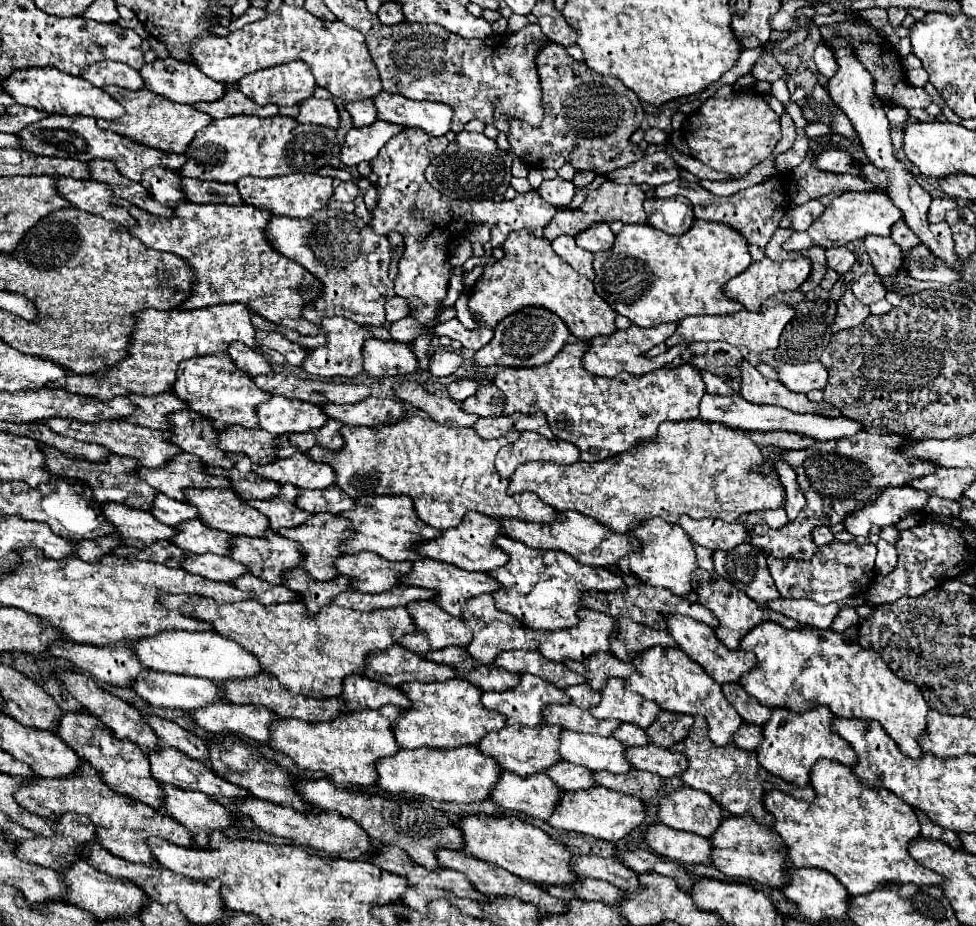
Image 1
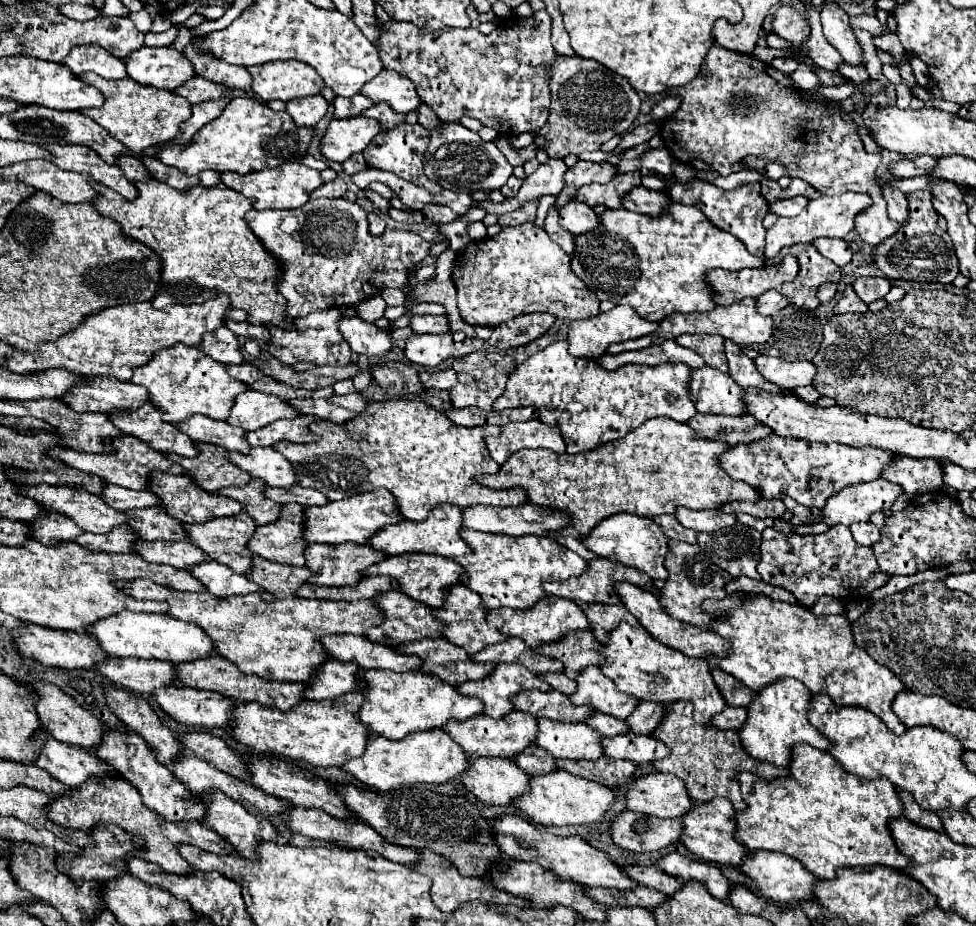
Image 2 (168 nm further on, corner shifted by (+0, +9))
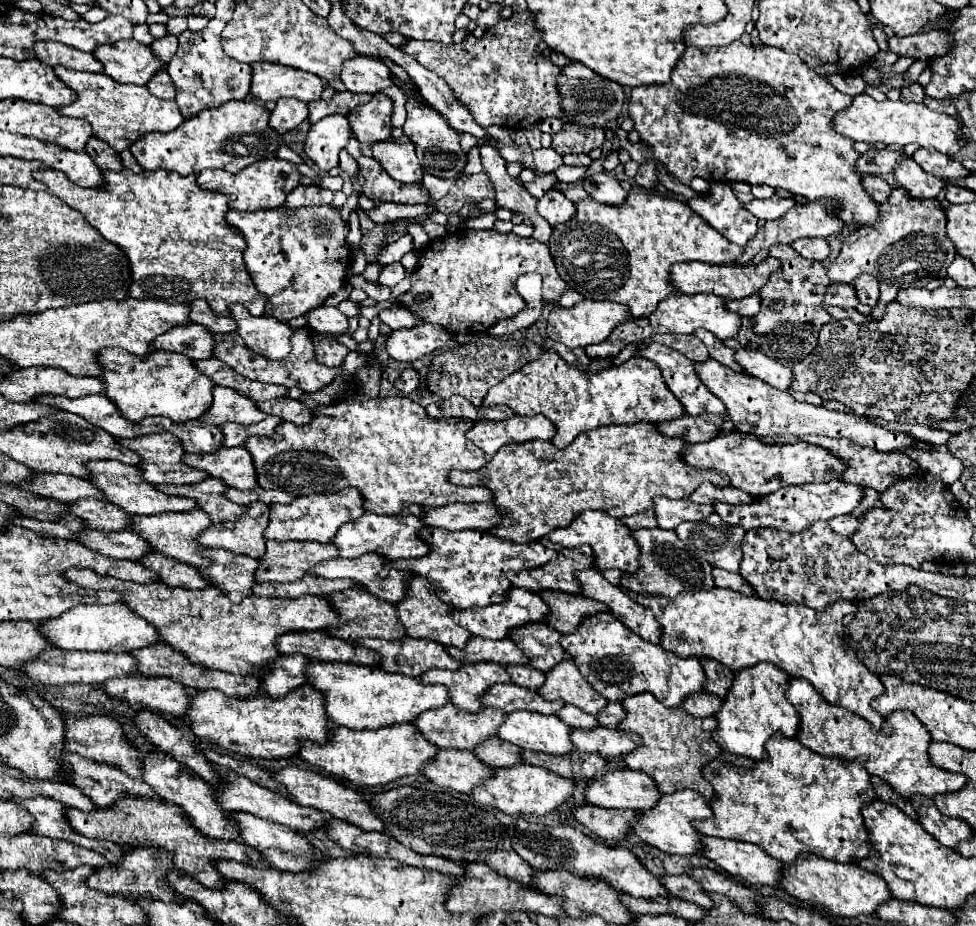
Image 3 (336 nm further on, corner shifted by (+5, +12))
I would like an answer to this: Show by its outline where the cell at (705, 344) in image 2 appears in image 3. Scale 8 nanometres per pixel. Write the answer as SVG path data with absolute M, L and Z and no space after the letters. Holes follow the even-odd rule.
M657 334L651 340L681 352L691 362L705 362L705 358L709 358L709 352L705 350L705 346L701 346L701 340L695 334L677 334L677 336L673 336L673 334Z

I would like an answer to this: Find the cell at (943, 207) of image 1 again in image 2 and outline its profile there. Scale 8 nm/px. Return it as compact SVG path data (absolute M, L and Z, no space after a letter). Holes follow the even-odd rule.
M916 191L908 195L910 203L910 223L902 227L894 237L888 237L874 249L876 265L886 273L888 279L904 279L904 281L938 281L938 283L952 283L958 269L958 259L954 253L954 245L946 231L938 227L938 213L932 207L932 193L930 191Z

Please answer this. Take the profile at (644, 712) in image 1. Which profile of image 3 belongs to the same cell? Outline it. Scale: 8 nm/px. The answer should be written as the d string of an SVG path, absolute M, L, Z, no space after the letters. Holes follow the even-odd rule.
M563 660L545 672L545 682L535 690L547 700L561 700L565 704L573 704L589 714L597 714L607 706L607 700L601 698L587 682L581 678L577 666L573 662Z

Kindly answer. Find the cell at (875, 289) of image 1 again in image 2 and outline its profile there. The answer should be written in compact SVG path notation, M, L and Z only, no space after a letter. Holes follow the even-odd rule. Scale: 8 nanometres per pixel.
M858 277L852 287L864 303L872 303L890 291L890 281L886 277Z

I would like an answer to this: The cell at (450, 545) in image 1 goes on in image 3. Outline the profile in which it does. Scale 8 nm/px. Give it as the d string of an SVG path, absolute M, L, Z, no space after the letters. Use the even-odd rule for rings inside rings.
M407 506L405 510L401 510L401 514L393 514L393 516L379 516L379 514L367 516L367 512L365 512L357 520L341 526L337 530L337 534L333 536L331 544L337 546L341 558L357 558L357 556L363 556L369 552L381 554L387 560L419 558L419 556L425 556L429 552L425 542L421 542L417 538L417 530L421 530L425 526L421 522L421 514L423 514L421 506Z

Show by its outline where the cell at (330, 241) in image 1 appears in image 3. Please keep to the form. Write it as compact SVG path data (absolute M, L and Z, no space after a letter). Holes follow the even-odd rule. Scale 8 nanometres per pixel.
M307 206L307 208L273 208L273 210L255 210L255 212L237 212L229 210L225 214L225 220L229 226L241 230L245 238L245 252L243 252L243 262L245 270L249 272L255 288L267 296L265 304L265 316L273 316L281 322L289 322L291 318L303 316L307 310L321 306L333 292L337 292L345 280L347 280L347 270L349 270L349 246L345 242L345 236L349 228L343 224L339 210L331 206Z

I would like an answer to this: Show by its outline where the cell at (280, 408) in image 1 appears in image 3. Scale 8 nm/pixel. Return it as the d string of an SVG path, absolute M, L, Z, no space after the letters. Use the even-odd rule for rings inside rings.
M213 386L213 402L209 410L201 414L199 422L215 426L235 422L249 426L261 422L265 416L267 414L261 414L261 410L257 410L255 402L249 402L249 398L241 398L241 394L233 394L233 390L225 390L223 386Z

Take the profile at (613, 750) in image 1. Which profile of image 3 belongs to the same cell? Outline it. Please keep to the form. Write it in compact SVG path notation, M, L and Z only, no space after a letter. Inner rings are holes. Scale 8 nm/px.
M509 712L503 720L503 724L497 730L497 738L515 744L523 750L533 750L533 752L545 752L545 754L569 754L573 752L573 744L569 742L571 728L565 726L555 716L545 716L537 712Z

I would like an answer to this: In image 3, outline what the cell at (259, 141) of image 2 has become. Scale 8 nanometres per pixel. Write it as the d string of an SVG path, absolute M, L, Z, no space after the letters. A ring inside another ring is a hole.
M225 102L213 110L201 110L187 118L171 132L147 132L135 144L129 146L133 158L143 170L177 170L177 174L199 174L207 168L221 168L231 174L243 168L275 156L279 148L279 136L269 130L269 110L255 102Z

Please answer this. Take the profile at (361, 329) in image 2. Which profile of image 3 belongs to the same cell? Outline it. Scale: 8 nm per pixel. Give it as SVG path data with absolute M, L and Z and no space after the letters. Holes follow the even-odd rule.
M319 306L319 308L313 308L305 314L307 318L307 326L313 330L313 332L329 332L329 334L343 334L347 328L349 328L349 322L347 322L347 316L341 314L335 306Z

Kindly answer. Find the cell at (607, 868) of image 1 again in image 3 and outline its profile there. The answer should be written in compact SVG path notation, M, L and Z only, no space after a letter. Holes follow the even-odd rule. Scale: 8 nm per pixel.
M665 876L661 878L661 884L675 896L687 902L693 902L697 906L703 906L705 910L713 908L713 902L709 898L709 894L701 888L699 882L695 882L689 876Z

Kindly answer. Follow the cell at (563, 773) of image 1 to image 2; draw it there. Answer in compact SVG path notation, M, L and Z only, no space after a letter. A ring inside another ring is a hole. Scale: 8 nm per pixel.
M532 745L532 749L526 749L524 753L520 753L514 759L514 763L520 769L524 769L528 775L546 775L546 773L558 771L556 757L550 757L550 753L546 753L538 745Z

